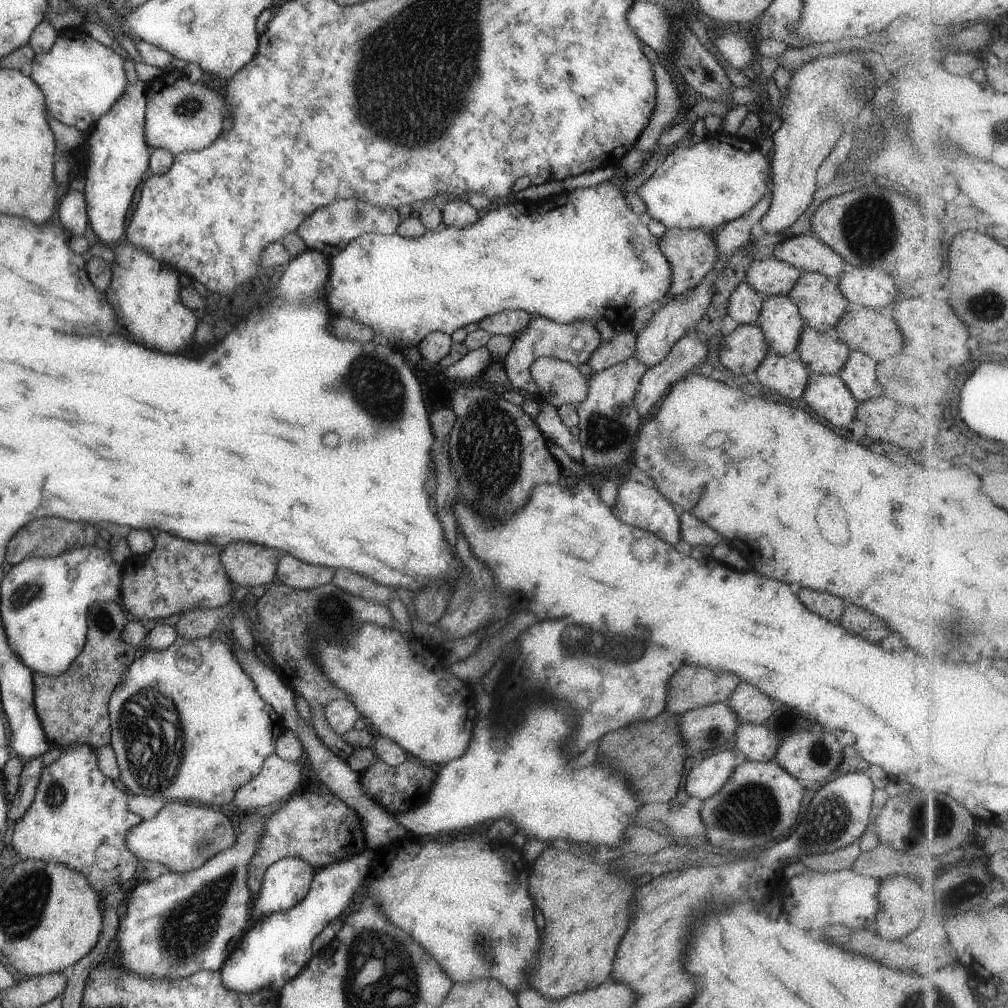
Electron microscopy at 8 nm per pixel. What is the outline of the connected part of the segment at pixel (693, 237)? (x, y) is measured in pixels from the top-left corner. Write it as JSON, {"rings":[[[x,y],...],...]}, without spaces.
{"rings":[[[668,228],[657,240],[659,250],[667,259],[671,271],[670,287],[661,302],[670,300],[683,290],[692,289],[714,267],[716,246],[712,232],[703,229]]]}

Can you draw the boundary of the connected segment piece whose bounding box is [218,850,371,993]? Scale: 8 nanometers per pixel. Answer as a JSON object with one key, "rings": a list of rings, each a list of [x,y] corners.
{"rings":[[[369,850],[357,856],[335,861],[317,869],[307,894],[290,909],[271,913],[252,923],[244,932],[237,948],[221,963],[218,974],[222,985],[236,993],[259,991],[263,987],[280,988],[307,964],[311,956],[311,941],[347,905],[358,899],[358,891],[365,886],[369,872]]]}

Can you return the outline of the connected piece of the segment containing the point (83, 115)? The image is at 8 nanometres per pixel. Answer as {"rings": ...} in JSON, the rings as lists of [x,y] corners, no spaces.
{"rings":[[[71,27],[57,32],[47,52],[34,55],[29,77],[43,93],[44,106],[50,116],[65,126],[73,126],[83,136],[123,94],[127,84],[124,60],[113,50],[91,39],[85,31]]]}

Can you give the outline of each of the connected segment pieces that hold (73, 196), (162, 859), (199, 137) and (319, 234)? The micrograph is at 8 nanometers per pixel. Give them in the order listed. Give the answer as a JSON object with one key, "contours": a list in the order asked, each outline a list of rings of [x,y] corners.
{"contours":[[[[71,189],[60,198],[57,206],[57,216],[69,236],[82,235],[88,229],[88,218],[84,192]]],[[[170,800],[155,816],[141,819],[132,826],[124,836],[124,843],[138,860],[159,862],[174,873],[195,870],[236,841],[231,822],[221,812],[207,807],[183,800]]],[[[165,72],[146,84],[146,109],[144,114],[144,141],[154,149],[168,150],[172,155],[199,151],[205,148],[227,123],[227,112],[215,92],[203,83],[191,84],[184,74]]],[[[355,198],[351,200],[337,200],[329,206],[323,206],[315,210],[311,216],[306,216],[294,230],[307,249],[319,251],[324,257],[329,259],[333,253],[340,251],[351,239],[368,232],[388,235],[395,232],[400,223],[397,211],[391,207],[378,207],[364,203]]]]}

